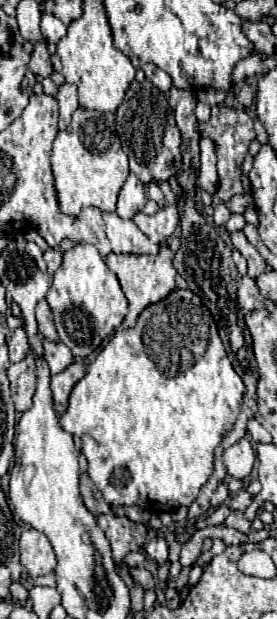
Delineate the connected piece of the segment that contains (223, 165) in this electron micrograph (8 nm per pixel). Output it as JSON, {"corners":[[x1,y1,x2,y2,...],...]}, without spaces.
{"corners":[[224,105,212,107,208,123,200,123,198,129,200,129,200,133,206,133,216,145,218,179,220,179,216,195,220,197,220,201,228,201,232,195,246,195,242,181,240,181,242,161,244,161,244,155,248,153,250,141,256,137,254,127,252,127,252,119,248,117,248,113,244,109,232,109,232,107,224,107]]}

